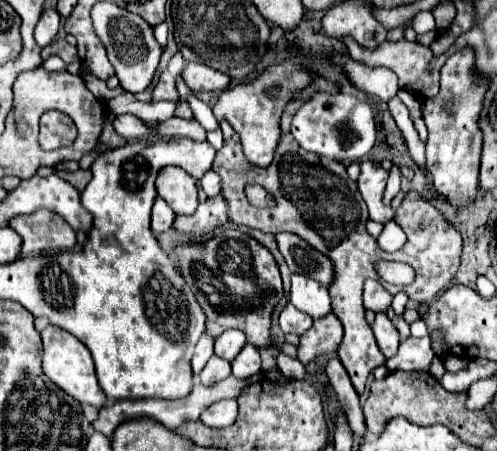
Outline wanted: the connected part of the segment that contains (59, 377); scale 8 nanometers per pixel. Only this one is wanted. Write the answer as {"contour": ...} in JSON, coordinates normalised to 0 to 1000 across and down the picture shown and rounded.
{"contour":[[[93,723],[85,732],[85,758],[89,758],[89,789],[85,789],[85,820],[89,829],[117,856],[125,860],[133,874],[141,874],[145,882],[153,882],[165,896],[185,896],[193,905],[209,905],[217,882],[209,874],[209,865],[197,856],[193,829],[189,829],[189,803],[181,780],[173,776],[173,767],[145,745],[141,736],[113,727],[113,723]]]}

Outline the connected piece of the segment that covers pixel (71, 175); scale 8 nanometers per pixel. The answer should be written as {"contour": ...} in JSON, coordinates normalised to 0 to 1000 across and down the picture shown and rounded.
{"contour":[[[157,373],[153,381],[121,381],[121,390],[125,390],[129,399],[141,399],[141,408],[153,412],[159,428],[163,428],[165,421],[173,417],[173,408],[185,399],[185,381],[181,381],[181,377],[165,377],[165,373]]]}

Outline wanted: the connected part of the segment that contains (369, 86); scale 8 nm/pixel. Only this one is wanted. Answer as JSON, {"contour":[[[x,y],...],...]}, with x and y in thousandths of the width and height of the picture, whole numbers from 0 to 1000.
{"contour":[[[672,124],[668,137],[684,142],[696,155],[708,186],[728,204],[753,208],[773,226],[793,217],[801,204],[801,173],[781,151],[740,151],[724,137],[712,137],[708,129],[684,129],[684,124]]]}

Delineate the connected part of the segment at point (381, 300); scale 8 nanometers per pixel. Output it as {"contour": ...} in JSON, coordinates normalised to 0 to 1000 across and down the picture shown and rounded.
{"contour":[[[736,621],[732,630],[732,683],[748,692],[781,692],[789,670],[789,652],[761,625],[761,621]]]}

